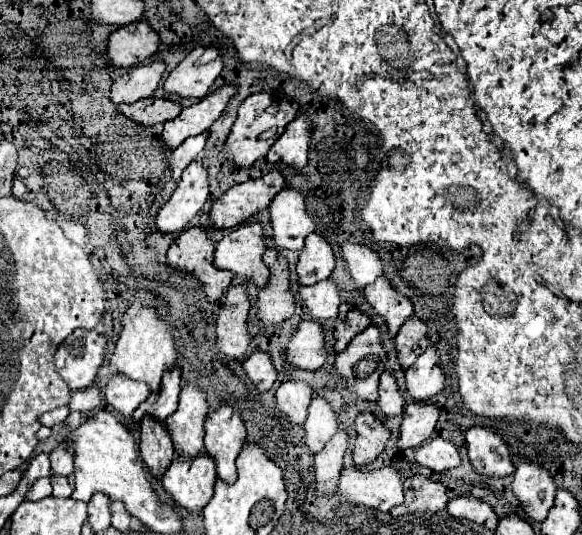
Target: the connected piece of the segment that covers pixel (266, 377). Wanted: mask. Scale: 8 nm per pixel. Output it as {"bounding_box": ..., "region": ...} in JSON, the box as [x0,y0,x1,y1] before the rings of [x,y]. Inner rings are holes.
{"bounding_box":[242,351,278,391],"region":[[[256,351],[252,353],[244,363],[242,363],[244,371],[248,373],[248,377],[258,385],[260,391],[268,391],[274,387],[276,379],[278,379],[278,371],[272,365],[272,357],[266,351]]]}

